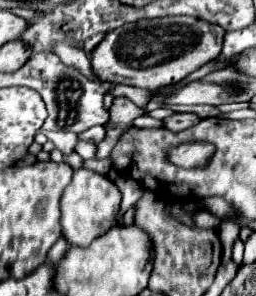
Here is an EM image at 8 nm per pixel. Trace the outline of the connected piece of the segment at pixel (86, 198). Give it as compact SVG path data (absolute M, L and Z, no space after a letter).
M75 170L71 186L67 186L67 190L63 192L63 236L71 246L87 246L99 234L119 224L119 208L121 192L113 180L93 170Z

